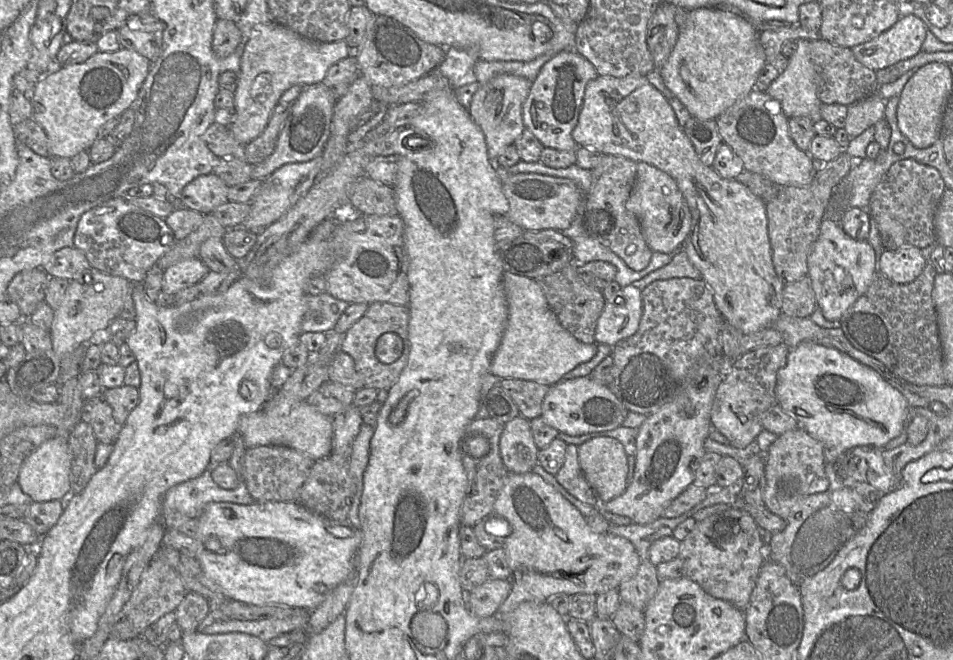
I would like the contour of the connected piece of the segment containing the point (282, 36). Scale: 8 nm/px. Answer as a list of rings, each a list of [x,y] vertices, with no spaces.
[[[275,21],[255,25],[251,30],[241,57],[240,72],[237,78],[238,87],[234,93],[235,102],[233,108],[235,116],[232,123],[228,126],[234,138],[243,145],[252,142],[266,128],[279,99],[289,88],[294,85],[307,86],[322,82],[328,69],[338,61],[349,56],[352,52],[344,40],[318,42],[305,38]]]

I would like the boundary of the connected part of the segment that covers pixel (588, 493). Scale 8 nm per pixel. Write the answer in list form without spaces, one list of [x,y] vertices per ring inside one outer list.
[[[567,445],[564,464],[555,478],[576,499],[584,504],[598,507],[599,499],[585,479],[578,462],[578,446]]]

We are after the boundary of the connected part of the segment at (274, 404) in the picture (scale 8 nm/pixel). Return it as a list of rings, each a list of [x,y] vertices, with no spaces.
[[[281,395],[270,396],[261,409],[243,415],[238,423],[247,448],[264,445],[283,445],[296,449],[315,461],[328,457],[332,451],[333,418],[319,412],[306,401],[288,403]]]

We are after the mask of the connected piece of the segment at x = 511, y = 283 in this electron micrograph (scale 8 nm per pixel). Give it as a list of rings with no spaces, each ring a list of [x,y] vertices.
[[[504,271],[503,290],[507,323],[491,361],[489,371],[493,375],[552,386],[561,381],[564,374],[595,356],[595,343],[581,343],[561,326],[536,280]]]

